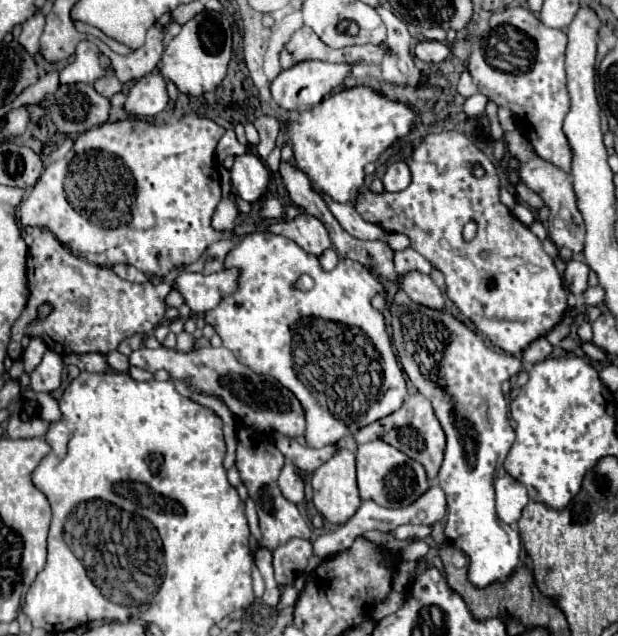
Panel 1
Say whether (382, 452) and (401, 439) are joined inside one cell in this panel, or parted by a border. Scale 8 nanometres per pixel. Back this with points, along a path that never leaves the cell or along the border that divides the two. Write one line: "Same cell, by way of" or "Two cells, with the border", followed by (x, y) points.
Two cells, with the border (355, 445), (381, 439), (392, 445), (392, 447), (396, 447), (398, 451), (409, 455), (412, 459), (418, 460), (418, 463), (421, 463), (426, 471)

